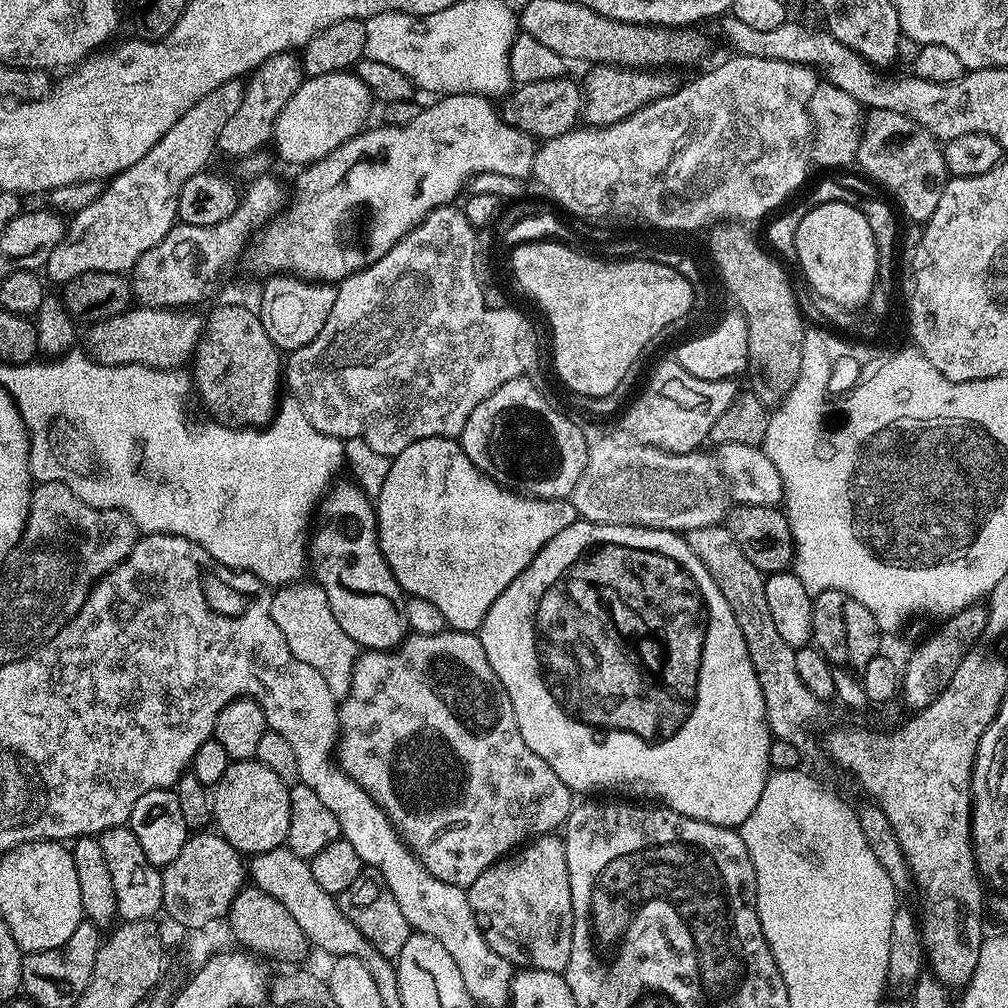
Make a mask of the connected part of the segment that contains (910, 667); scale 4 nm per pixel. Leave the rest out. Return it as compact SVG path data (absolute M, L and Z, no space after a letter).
M977 602L966 610L947 617L941 624L943 625L938 632L922 641L902 666L900 700L914 712L920 711L933 701L961 664L968 646L973 645L970 643L987 631L988 610L983 603Z

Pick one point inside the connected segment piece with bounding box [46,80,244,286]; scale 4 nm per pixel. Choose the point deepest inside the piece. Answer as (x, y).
(138, 207)

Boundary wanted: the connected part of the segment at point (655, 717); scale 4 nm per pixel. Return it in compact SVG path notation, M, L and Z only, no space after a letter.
M577 519L576 523L566 526L562 534L554 534L554 538L550 538L550 542L546 542L546 546L542 546L540 553L532 559L532 564L526 566L526 570L522 570L522 574L518 574L518 578L514 578L514 582L510 582L510 586L502 590L502 594L498 594L494 606L490 606L482 622L478 635L482 642L482 650L486 650L486 658L490 658L490 666L494 666L494 674L498 674L506 694L510 694L510 706L514 706L514 718L518 718L518 730L522 730L526 746L530 746L530 750L534 750L534 754L538 754L538 758L542 758L542 762L546 762L546 766L550 766L550 770L554 770L554 774L558 774L562 782L566 782L572 793L621 792L624 795L621 797L624 798L643 798L648 802L659 802L663 807L674 810L686 818L698 818L714 826L734 829L739 829L740 824L746 822L746 818L750 818L754 806L758 806L758 798L762 798L762 790L770 775L768 755L772 752L772 744L774 745L774 737L768 729L766 702L762 702L762 686L758 686L758 674L754 674L754 662L750 662L750 650L746 650L746 638L742 638L742 630L738 630L738 622L734 618L734 610L730 610L730 602L722 598L722 590L718 590L714 578L710 578L710 570L702 566L698 554L690 550L688 541L683 535L668 532L664 528L638 528L635 524L595 524L589 520Z

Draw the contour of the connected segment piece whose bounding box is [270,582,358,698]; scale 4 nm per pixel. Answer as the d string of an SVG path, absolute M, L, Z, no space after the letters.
M297 582L279 587L272 592L270 614L278 630L282 630L282 638L286 638L286 646L290 646L294 658L302 658L306 666L314 666L314 670L326 678L326 686L330 686L338 698L347 696L352 685L358 646L350 634L338 626L338 618L334 618L334 610L330 610L326 590L315 582Z

